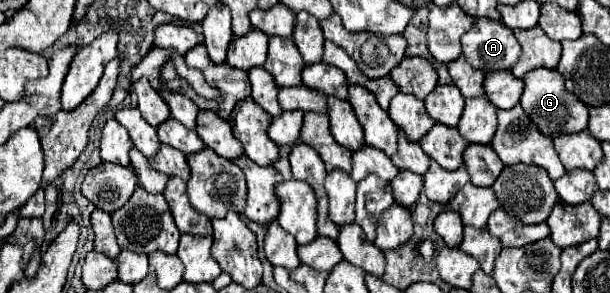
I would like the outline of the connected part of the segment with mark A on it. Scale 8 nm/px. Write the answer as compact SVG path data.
M476 19L472 29L462 37L462 55L466 57L472 67L480 69L482 73L492 73L492 71L510 71L516 59L520 57L520 43L514 37L514 33L504 27L502 21L492 21L492 19Z

